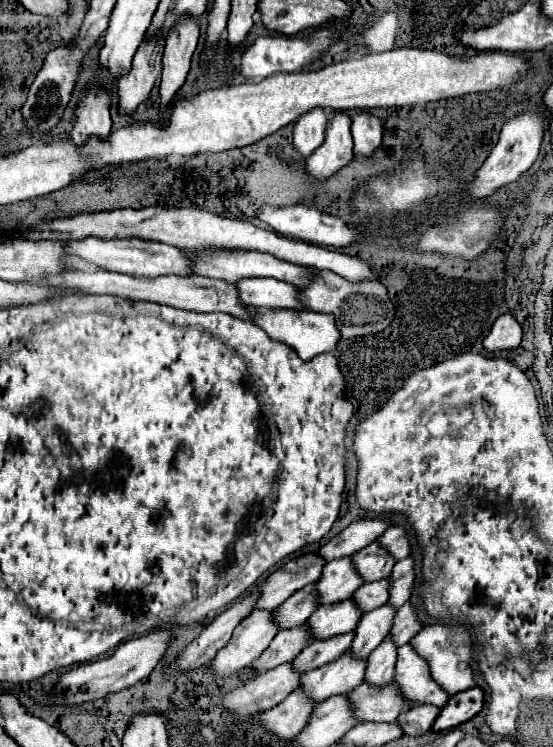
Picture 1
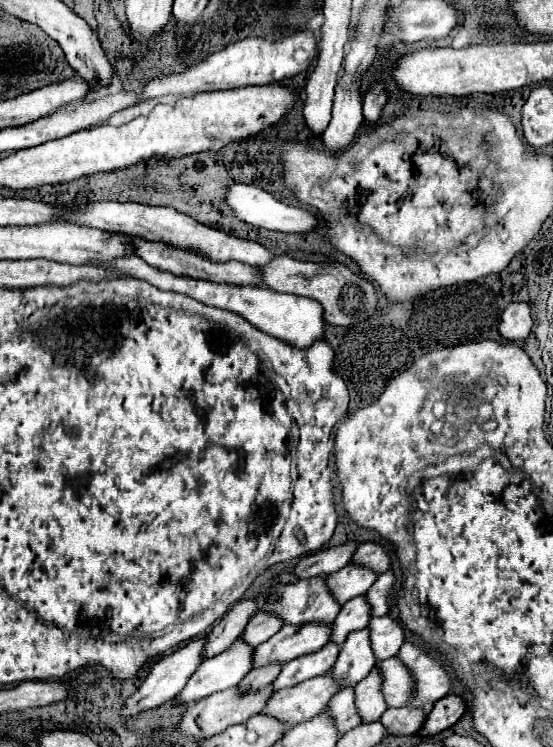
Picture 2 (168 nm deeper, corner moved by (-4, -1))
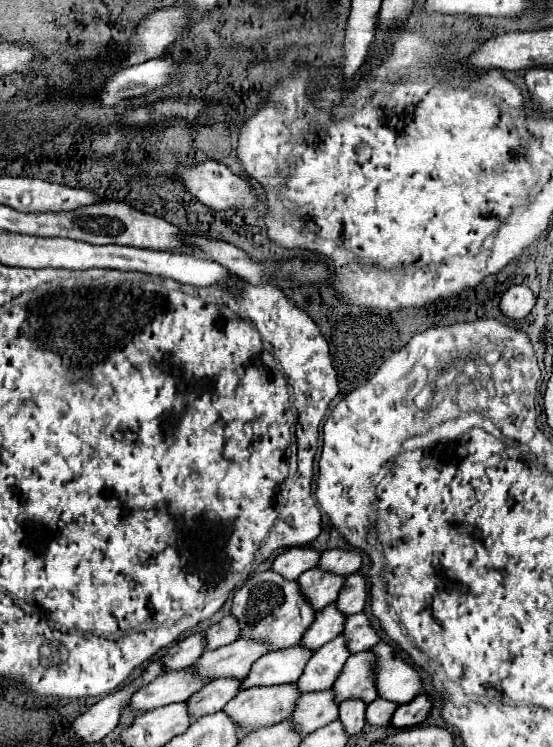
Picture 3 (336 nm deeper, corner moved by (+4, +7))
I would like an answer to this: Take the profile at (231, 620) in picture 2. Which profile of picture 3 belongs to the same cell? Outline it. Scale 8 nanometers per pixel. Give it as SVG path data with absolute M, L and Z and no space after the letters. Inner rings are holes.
M196 632L186 636L184 640L178 640L162 658L168 670L182 670L188 668L192 664L196 664L196 658L200 658L200 654L204 654L208 648L204 644L204 634Z

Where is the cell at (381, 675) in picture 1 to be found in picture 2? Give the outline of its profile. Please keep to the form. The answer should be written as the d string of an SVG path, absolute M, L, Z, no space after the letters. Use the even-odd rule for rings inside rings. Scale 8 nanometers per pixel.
M376 668L354 688L356 692L356 710L364 724L378 722L386 710L384 698L380 696L380 672Z

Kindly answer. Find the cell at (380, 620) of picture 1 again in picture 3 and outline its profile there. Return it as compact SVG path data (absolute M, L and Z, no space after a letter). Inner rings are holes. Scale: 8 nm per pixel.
M336 636L332 642L324 644L320 650L314 652L314 656L308 660L304 674L298 680L300 692L318 692L318 690L330 690L336 682L336 676L340 676L340 668L344 668L344 660L348 660L350 652L344 644L344 636Z

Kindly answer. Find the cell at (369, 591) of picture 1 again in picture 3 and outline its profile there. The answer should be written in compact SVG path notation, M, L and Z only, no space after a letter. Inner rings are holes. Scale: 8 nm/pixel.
M328 604L328 608L322 608L316 612L314 624L306 630L302 636L302 644L310 650L322 648L326 642L334 640L338 634L344 632L344 614L336 608L336 604Z

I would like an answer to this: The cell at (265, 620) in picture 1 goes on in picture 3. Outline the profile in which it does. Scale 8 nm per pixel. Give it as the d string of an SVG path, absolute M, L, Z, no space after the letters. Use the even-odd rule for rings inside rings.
M186 668L182 672L166 672L164 676L156 678L152 684L146 684L140 688L132 700L130 706L138 712L154 710L158 706L168 706L174 702L186 702L188 696L200 692L202 686L210 684L212 678L196 680L196 672L192 668Z

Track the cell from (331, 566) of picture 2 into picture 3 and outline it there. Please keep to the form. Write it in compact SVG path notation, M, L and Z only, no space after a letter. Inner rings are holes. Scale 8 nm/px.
M290 548L274 560L272 570L282 574L288 580L296 580L302 572L314 568L316 560L320 560L320 556L322 556L322 552L318 552L314 548Z

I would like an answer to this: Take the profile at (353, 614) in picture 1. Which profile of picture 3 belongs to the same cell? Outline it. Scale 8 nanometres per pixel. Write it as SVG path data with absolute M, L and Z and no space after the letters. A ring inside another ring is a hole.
M236 640L218 650L206 650L196 662L196 670L200 676L228 676L242 680L248 676L252 664L268 650L270 648L264 648L264 644L256 644L256 640Z

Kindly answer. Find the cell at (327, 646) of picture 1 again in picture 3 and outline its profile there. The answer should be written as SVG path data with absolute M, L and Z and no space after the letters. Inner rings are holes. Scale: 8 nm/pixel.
M298 644L296 648L282 648L280 652L268 652L256 660L250 674L244 678L242 688L250 686L274 686L274 684L290 684L296 682L306 662L312 658L312 650Z

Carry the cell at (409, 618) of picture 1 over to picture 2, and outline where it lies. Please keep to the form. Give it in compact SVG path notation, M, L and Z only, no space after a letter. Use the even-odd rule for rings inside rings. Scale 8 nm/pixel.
M382 616L382 618L372 618L368 628L370 628L370 644L374 656L378 660L396 656L396 652L404 642L404 632L398 626L398 622L394 622L390 616Z

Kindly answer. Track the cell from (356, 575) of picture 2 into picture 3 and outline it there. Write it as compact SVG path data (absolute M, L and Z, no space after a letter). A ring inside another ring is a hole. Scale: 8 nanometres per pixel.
M312 568L298 578L298 584L302 594L314 606L314 610L322 610L324 606L336 602L336 596L340 594L340 586L344 586L344 580L344 576L318 572L318 568Z

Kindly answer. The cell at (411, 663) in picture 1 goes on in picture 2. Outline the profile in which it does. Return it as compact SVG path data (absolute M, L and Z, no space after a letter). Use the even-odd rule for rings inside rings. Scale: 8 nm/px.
M396 656L388 660L380 660L376 662L376 666L380 668L380 674L382 674L382 694L386 704L396 708L406 706L412 694L412 684L414 684L408 668L404 668L404 664L396 660Z

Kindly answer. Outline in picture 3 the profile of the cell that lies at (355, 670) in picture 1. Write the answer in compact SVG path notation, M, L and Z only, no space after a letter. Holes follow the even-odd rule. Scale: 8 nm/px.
M296 684L246 688L240 690L238 696L224 706L224 712L228 712L228 716L236 724L240 724L240 728L256 730L288 720L298 696L300 690L296 688Z

